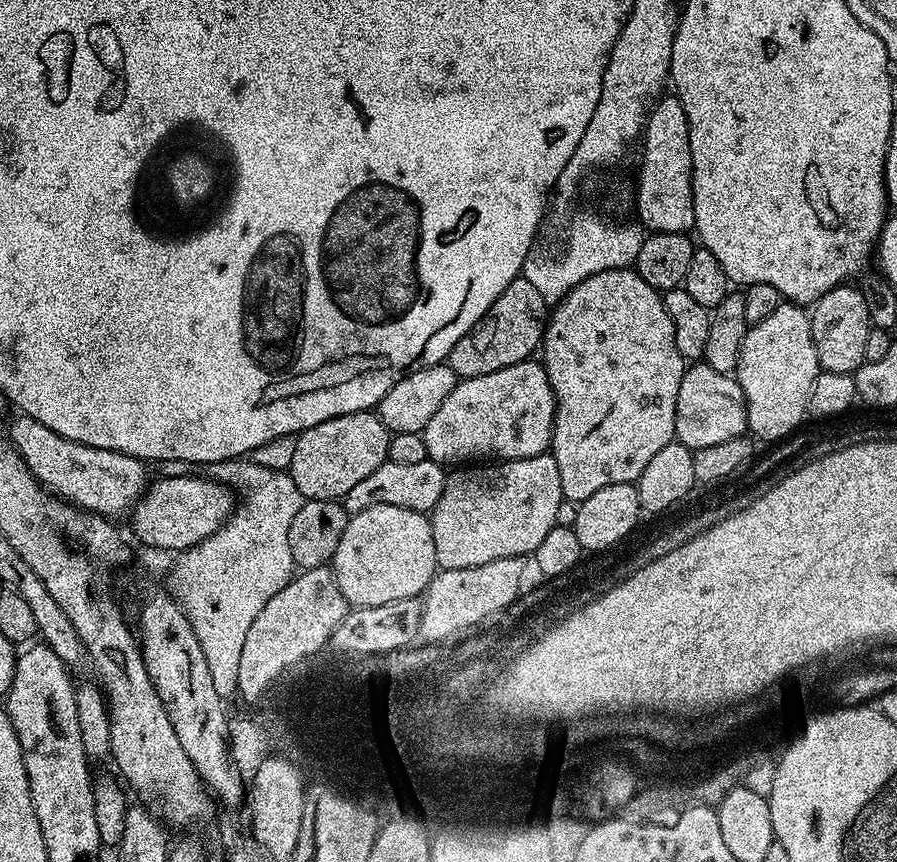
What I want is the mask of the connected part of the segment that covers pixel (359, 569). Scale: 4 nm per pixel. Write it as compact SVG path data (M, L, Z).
M385 504L351 513L330 567L352 608L419 597L438 571L431 519L423 512Z

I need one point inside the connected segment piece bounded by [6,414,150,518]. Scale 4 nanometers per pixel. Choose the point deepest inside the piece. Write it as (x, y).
(108, 483)

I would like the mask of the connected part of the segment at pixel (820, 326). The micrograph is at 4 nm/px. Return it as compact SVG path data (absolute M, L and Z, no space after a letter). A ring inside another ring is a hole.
M841 286L822 294L811 305L810 330L814 338L814 350L818 350L818 362L826 372L847 372L855 374L865 363L866 334L872 329L872 314L868 306L867 295L853 286Z

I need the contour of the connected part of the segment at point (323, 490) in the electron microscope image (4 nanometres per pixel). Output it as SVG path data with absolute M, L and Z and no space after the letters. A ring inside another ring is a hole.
M375 411L342 414L338 418L330 418L330 422L318 422L318 426L296 436L297 446L287 473L294 478L294 486L298 486L305 500L340 500L356 483L362 482L362 478L374 474L378 466L388 463L388 447L392 438L393 433L388 431Z

